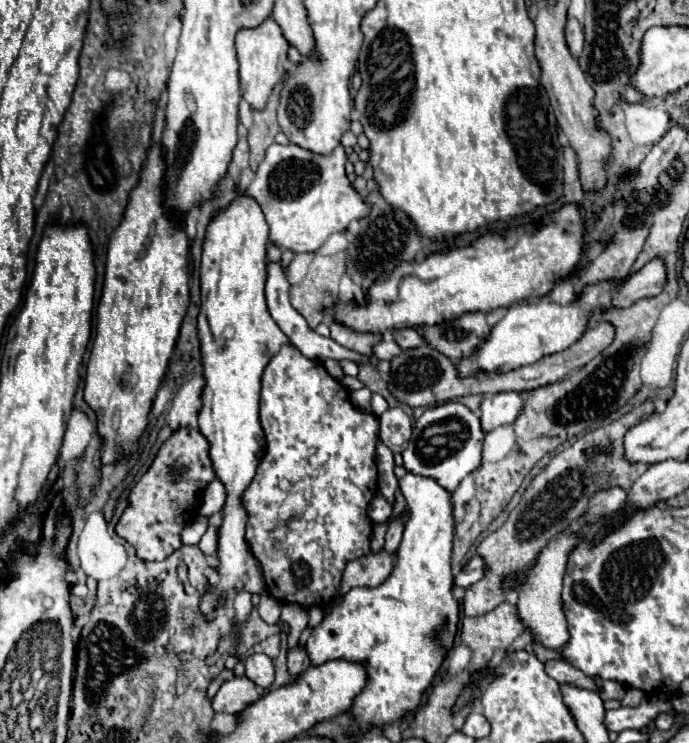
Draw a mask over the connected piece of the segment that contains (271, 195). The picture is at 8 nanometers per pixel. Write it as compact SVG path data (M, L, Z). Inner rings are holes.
M274 143L268 147L266 157L258 165L256 177L246 193L262 207L270 227L270 243L294 253L314 253L332 233L344 231L350 221L368 213L364 195L360 195L346 177L344 163L346 151L342 145L338 145L328 157L300 149L292 143Z

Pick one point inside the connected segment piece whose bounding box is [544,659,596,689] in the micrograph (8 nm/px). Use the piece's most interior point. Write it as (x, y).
(560, 670)

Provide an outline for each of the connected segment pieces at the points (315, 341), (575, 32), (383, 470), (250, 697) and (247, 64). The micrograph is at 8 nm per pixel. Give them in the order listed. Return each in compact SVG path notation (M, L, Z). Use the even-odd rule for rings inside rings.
M268 263L266 265L266 271L268 271L268 279L266 279L266 303L268 303L268 311L270 311L270 315L272 315L272 319L276 321L276 325L290 337L290 341L292 341L292 345L300 351L300 353L304 353L308 359L318 359L318 361L324 361L324 359L352 359L352 361L356 361L356 363L360 363L360 361L364 361L364 357L360 355L360 353L354 353L354 351L350 351L350 349L344 349L344 347L340 347L336 341L332 341L332 339L326 339L326 337L320 337L314 329L310 329L310 325L308 325L308 321L292 307L292 303L290 303L290 299L288 299L288 289L290 289L290 283L288 283L288 279L286 279L286 275L284 275L284 269L280 267L280 263Z
M570 17L570 19L566 21L566 29L564 29L564 31L566 31L568 49L570 49L572 57L578 59L578 55L582 53L582 45L584 45L584 31L582 31L580 23L578 23L574 17Z
M376 441L376 461L378 461L378 483L380 493L388 503L396 503L396 491L398 491L398 479L394 475L394 459L392 451L380 441Z
M242 675L242 677L234 677L234 679L226 681L218 689L218 693L212 699L212 707L218 713L222 713L222 711L226 711L226 713L240 713L248 705L256 703L258 697L260 697L258 687L246 675Z
M268 19L264 21L264 25L256 29L242 29L236 35L236 55L240 65L238 71L240 83L244 85L242 97L250 103L252 109L264 109L272 89L284 77L284 65L288 59L288 41L284 41L284 35L280 33L280 25L276 25L274 19Z

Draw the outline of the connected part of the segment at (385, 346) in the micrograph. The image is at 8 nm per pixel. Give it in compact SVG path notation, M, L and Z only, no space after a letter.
M384 337L380 343L376 343L372 347L372 353L378 361L390 361L392 357L396 357L396 353L402 353L402 349L396 345L396 341L392 337Z

